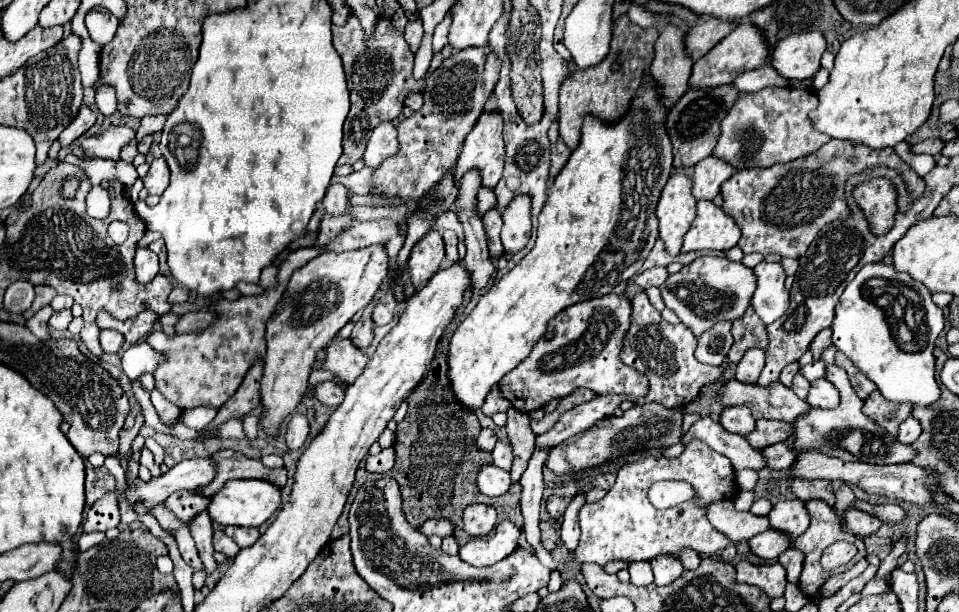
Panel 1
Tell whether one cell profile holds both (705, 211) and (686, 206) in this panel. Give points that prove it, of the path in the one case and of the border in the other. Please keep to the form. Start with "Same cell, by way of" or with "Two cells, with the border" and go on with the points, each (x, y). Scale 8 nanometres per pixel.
Two cells, with the border (680, 253), (685, 233), (688, 232), (690, 226), (692, 225), (692, 222), (694, 221), (694, 218), (696, 217), (697, 201)

